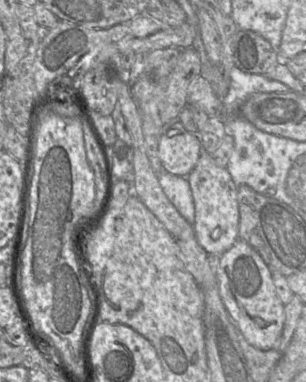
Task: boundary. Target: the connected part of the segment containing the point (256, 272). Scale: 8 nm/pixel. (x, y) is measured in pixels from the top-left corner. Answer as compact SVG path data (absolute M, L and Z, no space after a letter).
M239 238L220 256L216 274L220 297L245 339L260 350L278 348L285 322L285 305L276 293L273 274L262 257Z

